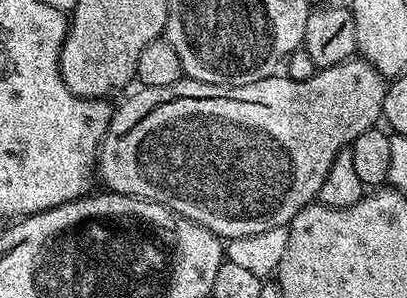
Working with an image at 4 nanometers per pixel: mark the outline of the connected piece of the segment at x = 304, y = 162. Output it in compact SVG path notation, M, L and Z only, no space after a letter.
M352 58L337 66L329 66L316 70L313 75L304 80L293 80L286 74L276 74L261 82L249 82L245 86L223 88L219 84L206 84L200 80L184 78L173 82L173 86L160 88L140 87L120 108L116 107L111 113L111 124L103 135L103 144L99 147L97 161L97 176L107 183L106 187L123 196L136 196L138 200L152 200L165 205L169 210L205 226L214 236L224 241L241 238L245 234L261 234L261 230L286 228L291 219L307 204L316 203L321 182L329 174L333 162L339 152L344 151L365 130L376 127L383 114L383 103L387 93L388 81L370 62L362 58Z

